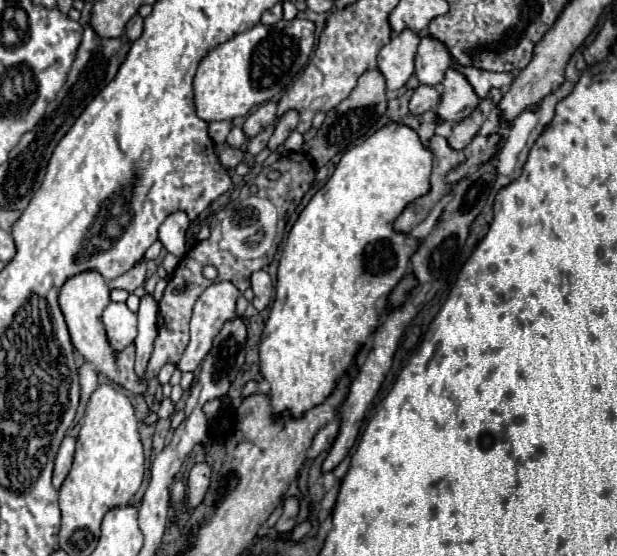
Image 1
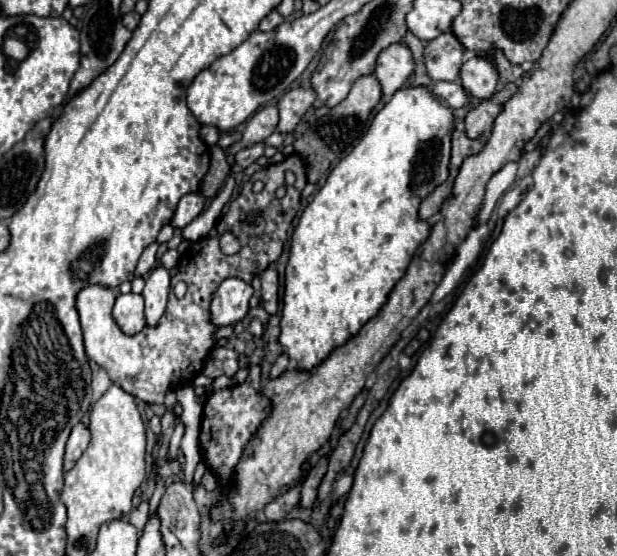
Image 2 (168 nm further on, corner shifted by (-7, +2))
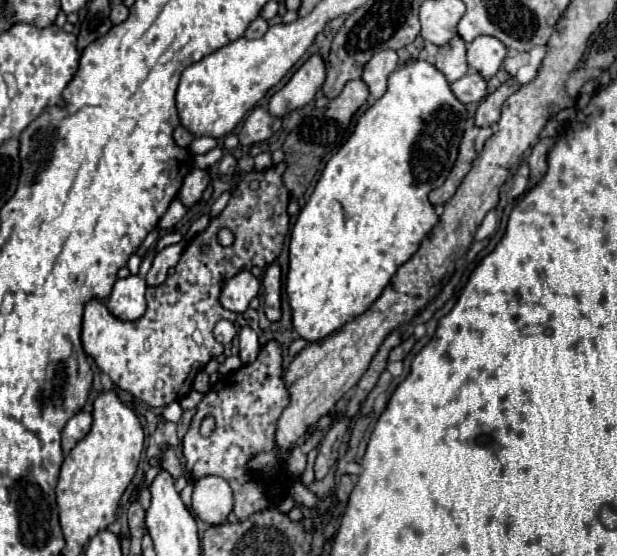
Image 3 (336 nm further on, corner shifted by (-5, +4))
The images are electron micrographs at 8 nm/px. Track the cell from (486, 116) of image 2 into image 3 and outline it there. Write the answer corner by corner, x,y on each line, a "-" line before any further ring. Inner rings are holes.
509,81
501,85
499,90
495,90
493,94
485,96
477,108
475,114
475,126
493,126
499,116
501,116
501,106
505,104
505,100
514,92
513,82

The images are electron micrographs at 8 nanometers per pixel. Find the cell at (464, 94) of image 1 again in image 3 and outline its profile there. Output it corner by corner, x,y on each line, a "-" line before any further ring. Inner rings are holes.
477,36
467,46
469,66
481,72
481,76
487,80
495,76
495,72
501,68
505,56
507,56
507,48
501,40
495,40
495,36

